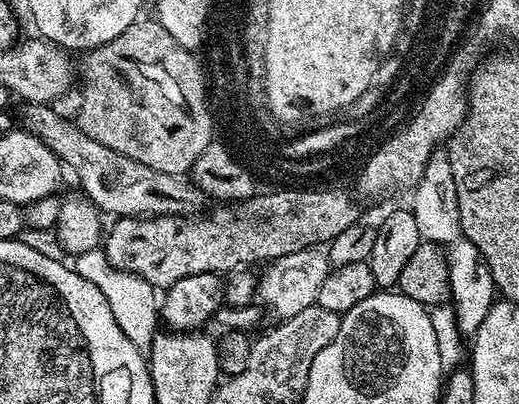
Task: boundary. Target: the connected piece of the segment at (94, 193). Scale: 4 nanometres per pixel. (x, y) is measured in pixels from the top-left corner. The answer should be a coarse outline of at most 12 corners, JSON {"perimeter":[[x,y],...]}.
{"perimeter":[[54,106],[22,130],[111,217],[195,217],[205,196],[93,141]]}

